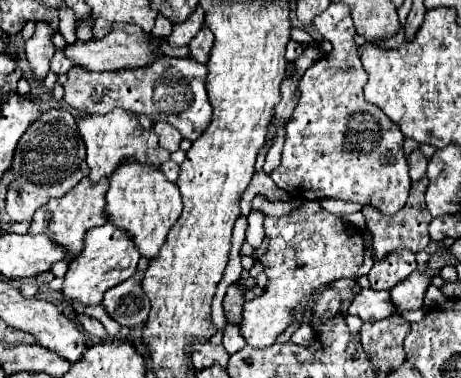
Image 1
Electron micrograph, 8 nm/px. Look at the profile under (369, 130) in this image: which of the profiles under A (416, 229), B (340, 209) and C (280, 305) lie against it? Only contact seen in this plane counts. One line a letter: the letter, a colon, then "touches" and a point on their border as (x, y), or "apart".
A: touches (390, 213)
B: touches (341, 199)
C: touches (312, 199)

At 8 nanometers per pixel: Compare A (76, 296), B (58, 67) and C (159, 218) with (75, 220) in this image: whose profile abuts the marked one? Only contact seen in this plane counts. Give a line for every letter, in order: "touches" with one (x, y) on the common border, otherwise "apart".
A: touches (85, 235)
B: apart
C: touches (105, 201)

